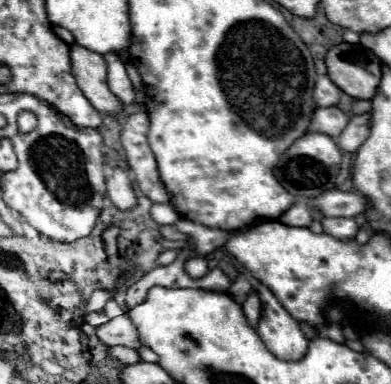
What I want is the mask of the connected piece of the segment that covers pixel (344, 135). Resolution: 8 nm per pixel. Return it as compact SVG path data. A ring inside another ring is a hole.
M361 114L361 116L353 116L349 120L349 124L337 136L335 142L337 142L337 146L341 146L341 152L353 154L363 144L367 134L369 134L369 114Z

